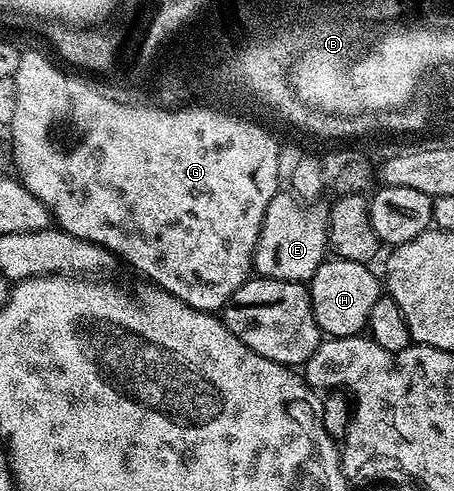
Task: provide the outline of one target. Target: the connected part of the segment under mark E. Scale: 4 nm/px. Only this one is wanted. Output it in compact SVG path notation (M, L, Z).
M280 190L265 210L261 234L255 247L253 272L265 280L298 280L310 282L317 266L321 266L329 252L327 243L327 213L322 203L304 204L290 191Z

